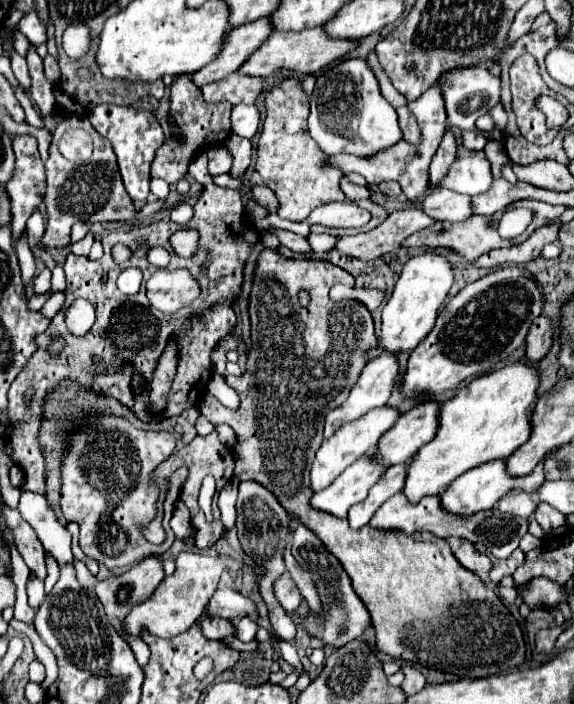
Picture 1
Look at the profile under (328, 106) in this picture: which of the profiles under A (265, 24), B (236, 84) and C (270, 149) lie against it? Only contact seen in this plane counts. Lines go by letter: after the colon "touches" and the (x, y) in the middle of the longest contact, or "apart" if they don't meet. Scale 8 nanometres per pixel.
A: apart
B: apart
C: touches (309, 131)

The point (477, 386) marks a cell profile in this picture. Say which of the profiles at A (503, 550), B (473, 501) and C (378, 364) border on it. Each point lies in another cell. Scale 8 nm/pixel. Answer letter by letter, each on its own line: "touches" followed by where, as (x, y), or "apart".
A: touches (419, 499)
B: touches (468, 470)
C: apart

